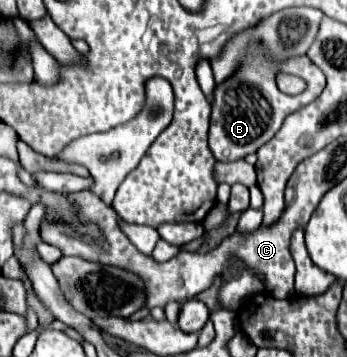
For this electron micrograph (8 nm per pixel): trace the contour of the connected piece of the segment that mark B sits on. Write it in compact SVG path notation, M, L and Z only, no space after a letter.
M253 50L241 68L223 84L217 84L213 96L213 112L209 126L209 148L219 162L235 162L245 158L247 154L255 154L265 142L269 142L275 132L281 128L283 120L295 110L313 102L325 88L323 72L311 64L307 56L299 56L295 60L287 60L281 64L281 70L293 76L299 76L307 82L305 92L297 96L283 94L275 84L275 68L265 60L261 50Z

